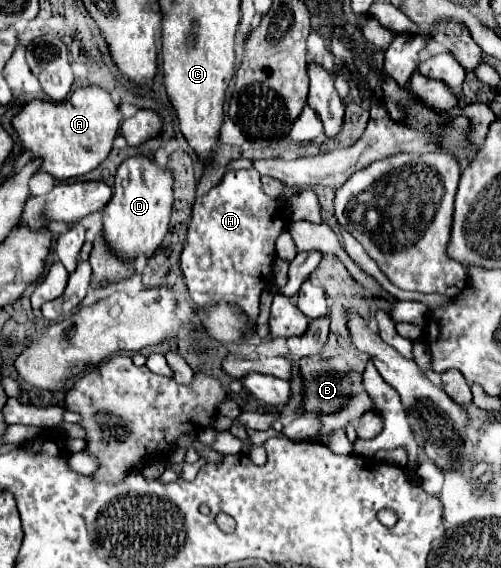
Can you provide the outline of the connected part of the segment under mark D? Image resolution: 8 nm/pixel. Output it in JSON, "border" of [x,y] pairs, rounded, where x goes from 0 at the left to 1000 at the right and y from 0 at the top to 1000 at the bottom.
{"border":[[[285,271],[261,275],[234,296],[226,345],[214,359],[214,366],[206,370],[210,423],[218,426],[222,440],[246,454],[273,454],[277,447],[301,451],[337,405],[341,366],[345,366],[345,306],[341,306],[341,299],[329,292],[313,292],[305,285],[305,278],[297,278],[297,275],[285,275]]]}

